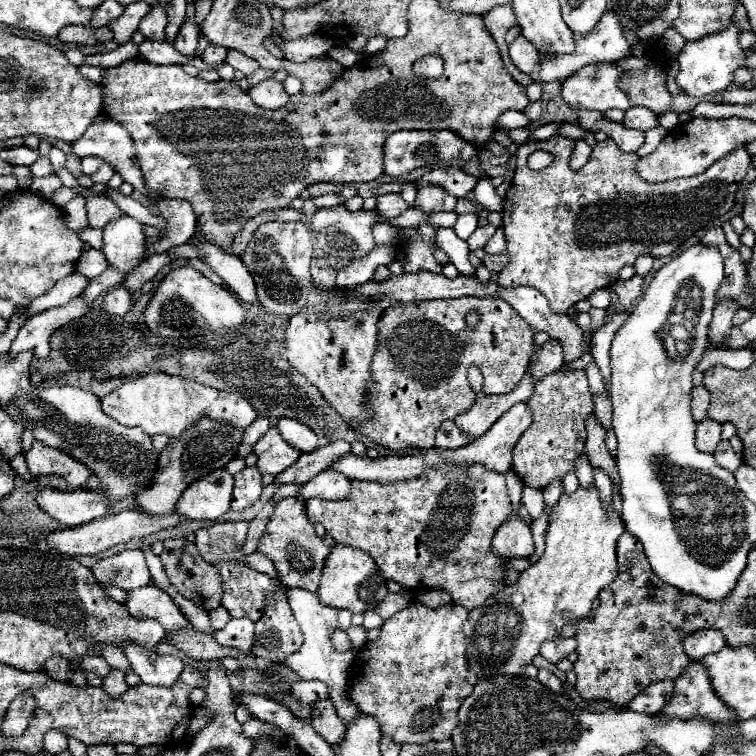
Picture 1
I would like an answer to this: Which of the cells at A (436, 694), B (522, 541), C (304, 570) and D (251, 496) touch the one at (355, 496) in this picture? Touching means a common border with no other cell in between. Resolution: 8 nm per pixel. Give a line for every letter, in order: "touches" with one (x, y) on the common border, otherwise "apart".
A: touches (461, 605)
B: touches (493, 537)
C: touches (307, 515)
D: apart

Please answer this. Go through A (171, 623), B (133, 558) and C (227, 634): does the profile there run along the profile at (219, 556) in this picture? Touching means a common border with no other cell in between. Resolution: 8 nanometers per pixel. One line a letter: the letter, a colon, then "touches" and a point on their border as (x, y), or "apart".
A: apart
B: apart
C: touches (244, 616)

